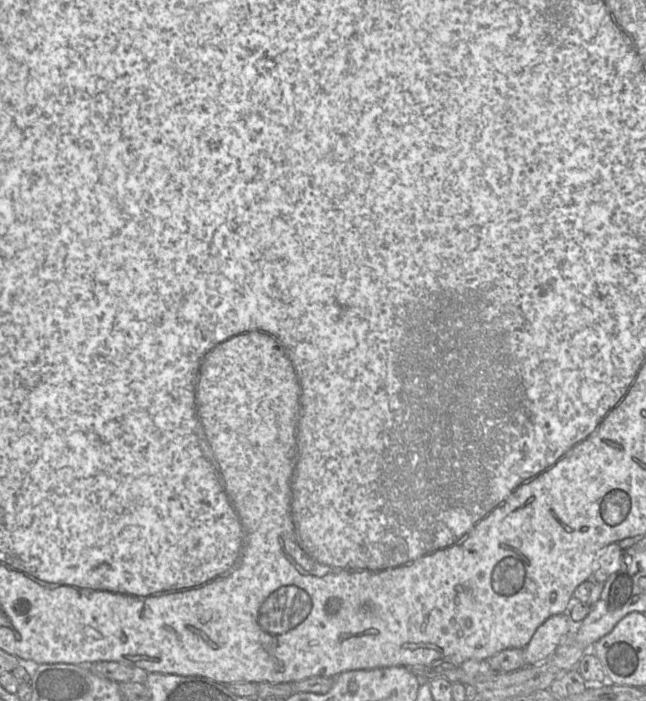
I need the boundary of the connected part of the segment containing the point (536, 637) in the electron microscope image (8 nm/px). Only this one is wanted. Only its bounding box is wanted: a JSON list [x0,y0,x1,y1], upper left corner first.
[524,614,570,665]

